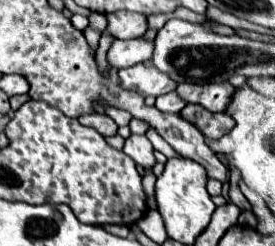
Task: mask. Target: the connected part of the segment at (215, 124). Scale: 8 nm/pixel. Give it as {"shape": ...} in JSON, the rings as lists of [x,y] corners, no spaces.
{"shape":[[[187,104],[181,110],[181,116],[187,122],[195,124],[203,132],[203,136],[213,140],[221,138],[235,126],[235,120],[227,112],[207,112],[203,106],[197,106],[197,104]]]}

